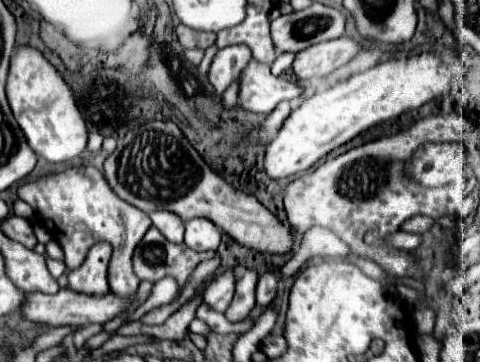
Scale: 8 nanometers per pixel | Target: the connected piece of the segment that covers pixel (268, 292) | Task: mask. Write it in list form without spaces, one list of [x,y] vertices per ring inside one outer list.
[[[272,272],[262,274],[256,284],[256,306],[268,306],[276,296],[276,288],[278,288],[278,276]]]

